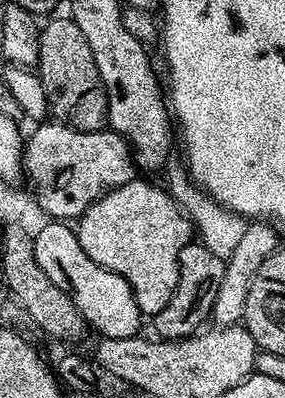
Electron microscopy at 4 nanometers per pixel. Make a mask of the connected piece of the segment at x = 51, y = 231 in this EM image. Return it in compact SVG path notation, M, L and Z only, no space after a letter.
M49 220L32 243L34 260L38 260L42 272L46 272L46 276L50 276L50 280L54 280L54 284L58 284L58 288L62 288L62 292L74 300L85 323L91 329L93 326L100 338L135 338L141 333L142 315L130 284L126 284L118 272L110 272L110 268L102 268L102 264L90 260L75 229L67 221Z

